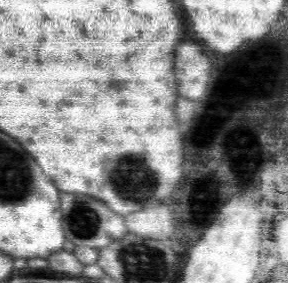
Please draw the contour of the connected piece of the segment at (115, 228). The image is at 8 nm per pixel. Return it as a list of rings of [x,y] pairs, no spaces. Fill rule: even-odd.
[[[60,194],[61,211],[63,214],[63,231],[65,237],[76,246],[90,246],[95,249],[108,246],[114,238],[120,238],[129,232],[122,215],[115,213],[106,203],[94,200],[84,194]]]

